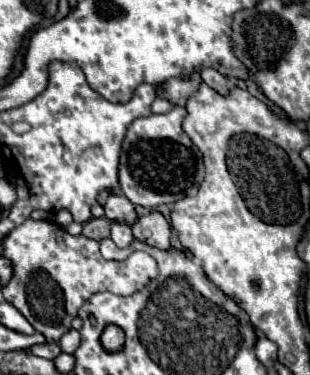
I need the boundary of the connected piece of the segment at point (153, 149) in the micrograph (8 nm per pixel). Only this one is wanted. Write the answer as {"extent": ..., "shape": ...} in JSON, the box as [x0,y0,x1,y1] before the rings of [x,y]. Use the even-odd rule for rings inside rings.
{"extent":[118,107,204,209],"shape":[[[174,107],[168,113],[162,115],[150,115],[150,117],[142,117],[136,119],[130,127],[128,133],[124,137],[122,143],[122,151],[120,151],[120,171],[118,171],[118,183],[120,183],[120,191],[134,203],[134,205],[142,205],[148,209],[154,209],[162,203],[176,203],[178,199],[186,197],[186,195],[194,195],[204,179],[204,165],[202,165],[202,153],[198,151],[198,147],[194,147],[194,143],[190,141],[190,137],[184,133],[182,129],[182,119],[186,117],[186,109],[184,107]]]}

